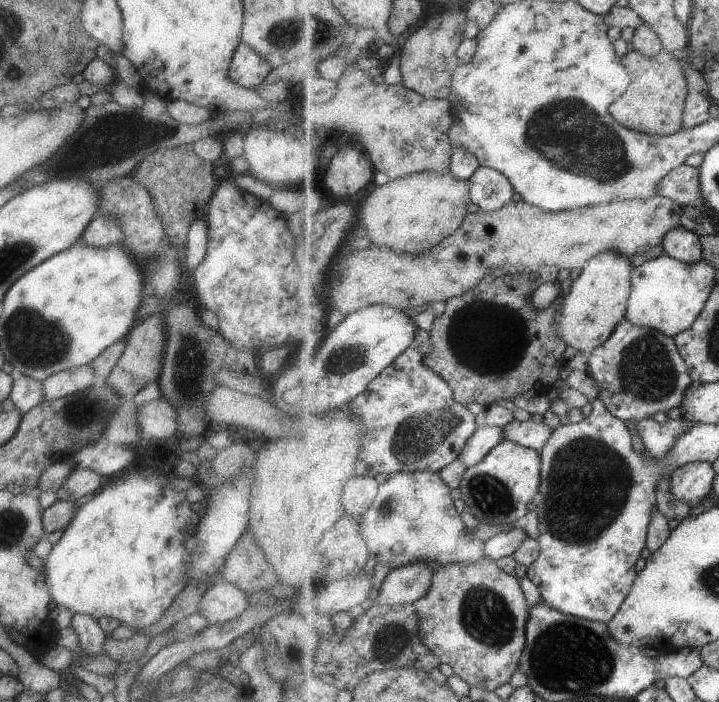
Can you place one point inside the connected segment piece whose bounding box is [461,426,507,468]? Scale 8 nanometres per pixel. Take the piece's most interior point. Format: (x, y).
(481, 445)

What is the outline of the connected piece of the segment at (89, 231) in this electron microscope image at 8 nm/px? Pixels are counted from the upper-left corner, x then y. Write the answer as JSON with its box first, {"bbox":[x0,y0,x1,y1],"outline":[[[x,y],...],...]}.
{"bbox":[79,216,124,248],"outline":[[[96,216],[79,239],[90,248],[106,248],[124,240],[122,228],[110,216]]]}

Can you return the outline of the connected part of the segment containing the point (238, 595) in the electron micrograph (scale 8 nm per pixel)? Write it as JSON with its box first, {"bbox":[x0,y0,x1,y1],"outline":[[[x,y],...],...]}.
{"bbox":[198,580,249,626],"outline":[[[220,580],[208,588],[200,600],[198,613],[202,614],[210,626],[238,619],[249,608],[249,596],[234,584]]]}

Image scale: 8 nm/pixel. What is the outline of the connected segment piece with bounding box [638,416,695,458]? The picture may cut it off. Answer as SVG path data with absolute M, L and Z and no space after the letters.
M684 416L677 420L670 420L666 424L662 424L655 418L648 418L639 422L638 432L645 446L650 450L650 454L653 457L664 458L668 456L668 452L672 452L672 448L676 447L680 436L690 432L690 428L694 426L694 422L690 422Z

